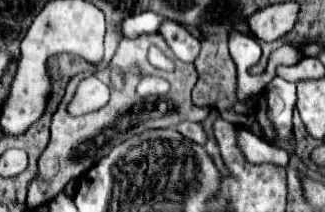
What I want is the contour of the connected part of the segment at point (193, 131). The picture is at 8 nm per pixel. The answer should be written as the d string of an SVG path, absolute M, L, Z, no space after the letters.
M181 122L181 124L177 126L177 130L181 130L183 136L191 138L191 140L197 142L197 144L205 144L205 142L207 142L207 132L203 130L201 124L195 124L195 122Z

